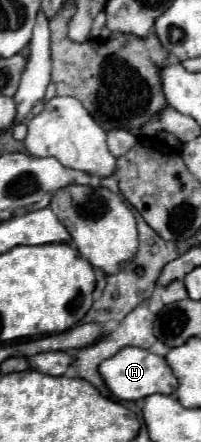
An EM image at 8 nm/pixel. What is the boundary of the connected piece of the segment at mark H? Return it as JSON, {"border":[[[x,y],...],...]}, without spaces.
{"border":[[[141,347],[121,349],[117,355],[103,361],[99,371],[101,371],[101,377],[105,379],[109,391],[113,393],[113,397],[117,397],[121,401],[137,401],[137,399],[149,397],[153,393],[173,395],[177,391],[177,377],[173,375],[167,361],[161,355],[155,355]]]}

